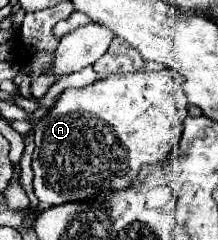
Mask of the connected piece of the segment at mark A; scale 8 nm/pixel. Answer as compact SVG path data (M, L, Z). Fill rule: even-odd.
M168 67L160 69L160 71L136 71L136 73L112 73L104 79L94 81L92 85L80 87L80 89L66 89L62 91L62 95L58 95L56 105L36 123L34 127L34 143L36 149L32 153L32 169L34 169L34 193L38 197L38 201L46 207L50 205L60 205L60 203L68 203L68 201L82 201L82 199L90 199L96 197L100 191L108 189L108 187L126 187L134 177L136 171L140 169L142 163L156 163L162 161L164 157L176 155L178 153L178 139L182 133L182 121L188 115L189 102L182 88L184 76Z

